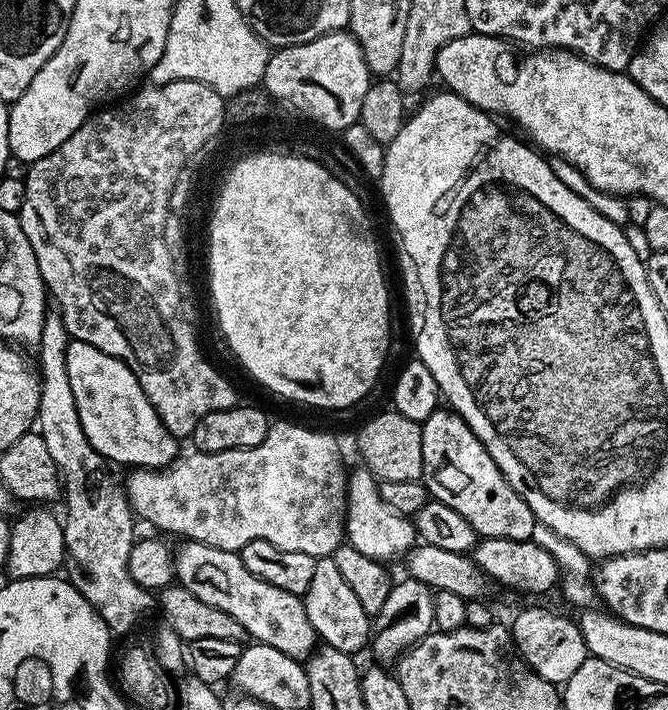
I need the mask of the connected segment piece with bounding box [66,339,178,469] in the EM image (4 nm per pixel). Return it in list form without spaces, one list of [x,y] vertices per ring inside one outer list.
[[[69,339],[66,350],[66,374],[70,374],[70,387],[74,389],[74,406],[78,410],[82,430],[86,434],[90,446],[94,446],[94,450],[98,450],[98,454],[102,454],[105,461],[112,463],[113,460],[116,464],[132,464],[128,466],[133,469],[150,469],[166,468],[177,459],[177,437],[171,436],[164,429],[164,424],[158,418],[150,398],[146,398],[146,394],[142,390],[138,378],[130,370],[130,366],[126,366],[121,360],[110,354],[102,354],[102,350],[98,350],[98,346],[90,346],[90,342]]]

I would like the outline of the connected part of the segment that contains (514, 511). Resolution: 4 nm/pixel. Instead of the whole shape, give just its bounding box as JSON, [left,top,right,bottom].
[422,406,536,540]

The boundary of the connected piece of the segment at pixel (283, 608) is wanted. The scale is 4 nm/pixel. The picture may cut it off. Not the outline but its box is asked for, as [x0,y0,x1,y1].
[174,540,318,662]

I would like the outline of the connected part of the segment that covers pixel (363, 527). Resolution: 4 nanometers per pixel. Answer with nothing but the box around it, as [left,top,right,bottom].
[346,466,417,562]

